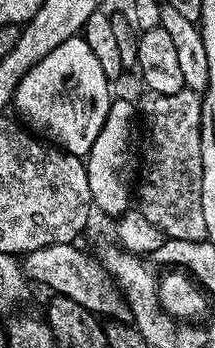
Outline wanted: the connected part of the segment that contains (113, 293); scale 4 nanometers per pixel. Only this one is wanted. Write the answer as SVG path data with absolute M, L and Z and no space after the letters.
M52 244L51 247L26 253L21 261L22 273L30 282L35 281L49 287L49 291L58 296L75 300L97 316L119 323L128 322L131 315L124 294L117 288L104 264L78 247L76 244Z

